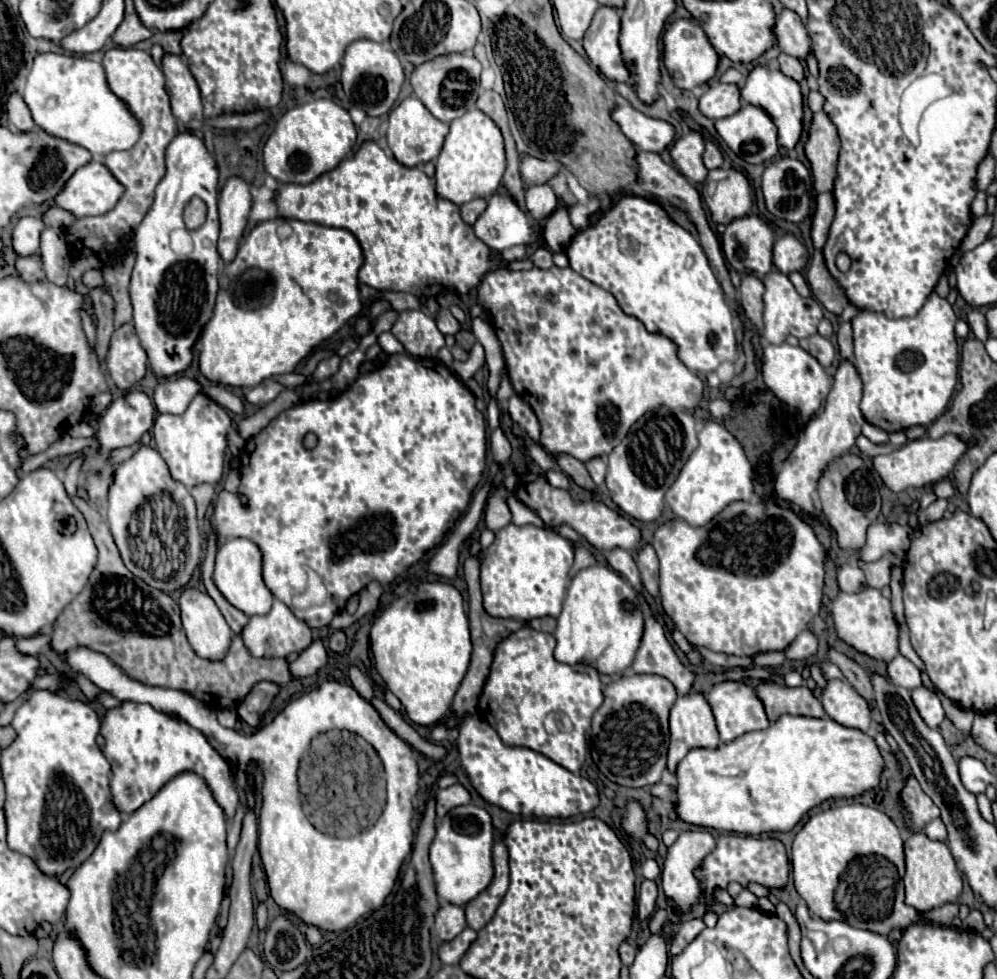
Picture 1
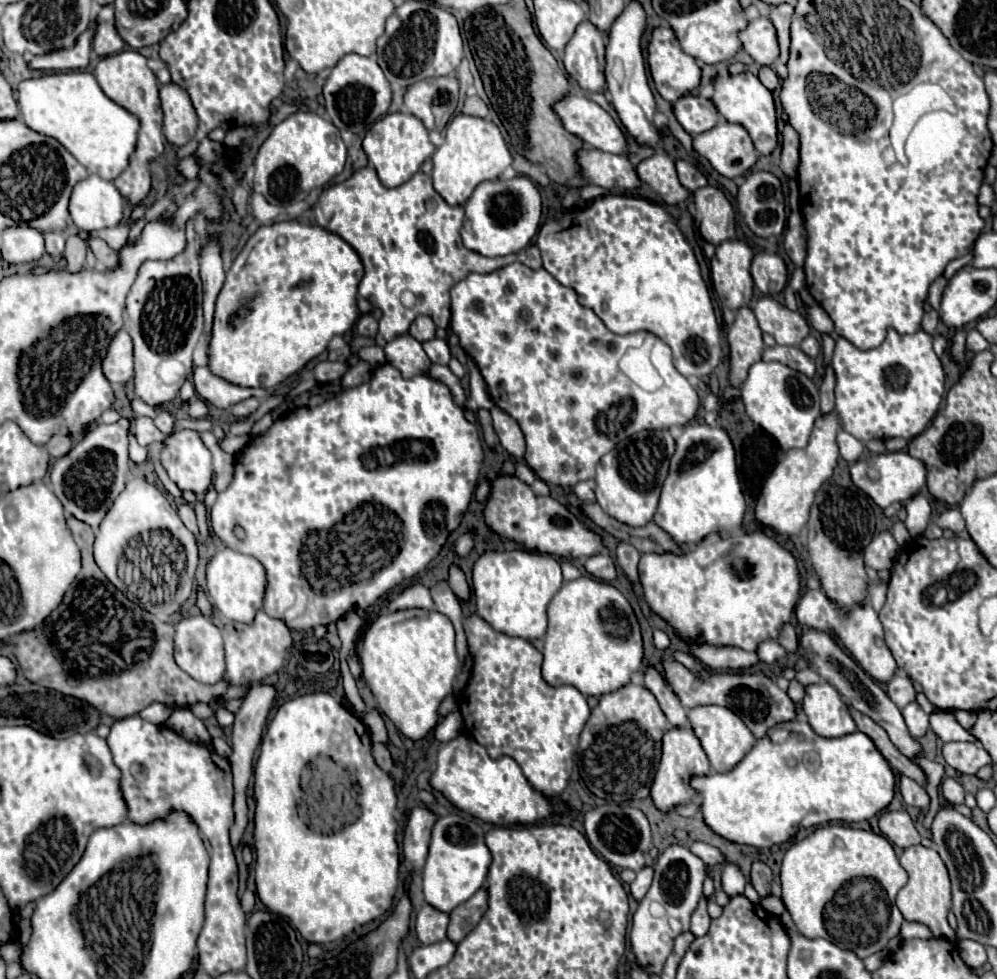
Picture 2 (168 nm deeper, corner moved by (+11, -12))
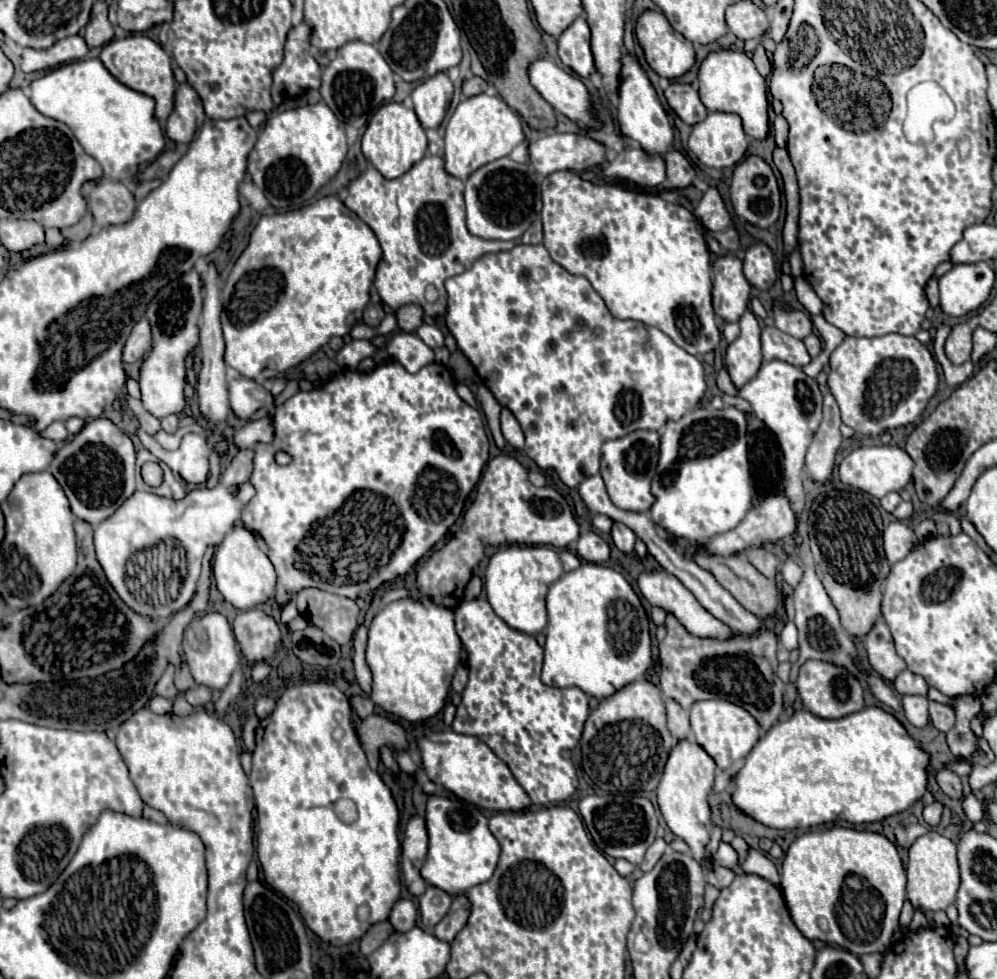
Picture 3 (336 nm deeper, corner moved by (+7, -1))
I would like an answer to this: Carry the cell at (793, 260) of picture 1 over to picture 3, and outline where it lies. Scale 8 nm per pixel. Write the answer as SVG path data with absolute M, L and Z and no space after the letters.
M756 243L746 251L744 275L758 289L770 289L778 279L774 253L766 243Z

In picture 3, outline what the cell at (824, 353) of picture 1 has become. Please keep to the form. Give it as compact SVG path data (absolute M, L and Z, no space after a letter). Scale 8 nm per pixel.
M778 327L762 329L762 355L766 361L780 359L796 367L804 367L810 363L806 345L792 335L782 333Z

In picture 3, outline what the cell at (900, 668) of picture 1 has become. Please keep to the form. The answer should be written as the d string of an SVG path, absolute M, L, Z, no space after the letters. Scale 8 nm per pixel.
M902 671L896 679L894 679L894 689L900 695L926 695L928 685L924 681L922 675L916 675L912 671Z

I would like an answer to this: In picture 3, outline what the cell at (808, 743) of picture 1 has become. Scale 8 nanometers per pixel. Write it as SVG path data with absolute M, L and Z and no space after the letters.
M868 707L842 719L820 719L802 709L786 721L778 721L758 739L742 769L734 775L732 803L750 819L772 829L814 827L828 821L872 823L916 803L926 791L926 777L928 755L890 713Z

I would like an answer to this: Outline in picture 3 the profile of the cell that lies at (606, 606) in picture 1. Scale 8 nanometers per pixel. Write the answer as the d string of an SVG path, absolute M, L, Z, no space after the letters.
M582 563L550 585L542 681L556 687L580 687L596 699L610 697L622 685L642 679L652 663L646 611L630 583L614 569Z

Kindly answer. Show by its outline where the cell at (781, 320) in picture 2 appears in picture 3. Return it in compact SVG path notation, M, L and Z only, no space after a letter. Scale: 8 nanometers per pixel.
M772 301L772 313L774 313L774 325L796 337L796 339L804 339L806 335L812 333L812 319L806 311L786 311L778 301Z

